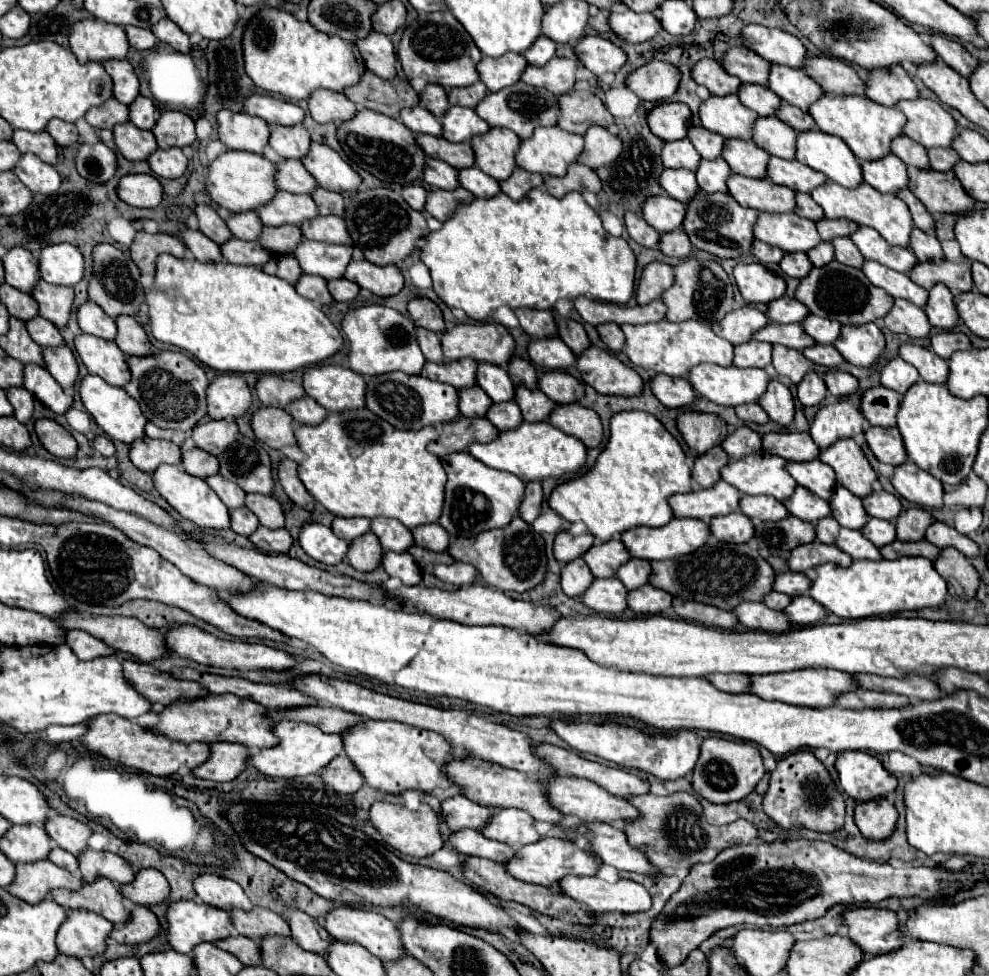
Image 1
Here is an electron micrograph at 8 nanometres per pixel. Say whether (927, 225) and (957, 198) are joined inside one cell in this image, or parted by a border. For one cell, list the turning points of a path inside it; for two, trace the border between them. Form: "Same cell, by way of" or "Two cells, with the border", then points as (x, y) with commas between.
Two cells, with the border (907, 188), (925, 205), (927, 211), (935, 216)

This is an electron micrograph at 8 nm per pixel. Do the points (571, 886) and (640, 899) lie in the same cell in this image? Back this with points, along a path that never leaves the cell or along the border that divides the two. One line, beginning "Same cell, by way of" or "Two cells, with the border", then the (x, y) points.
Same cell, by way of (606, 893)

